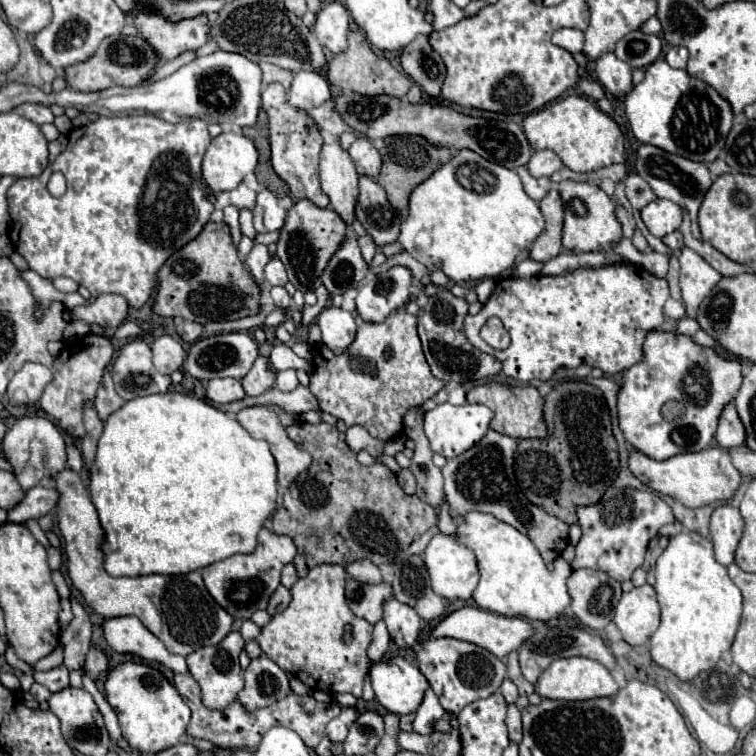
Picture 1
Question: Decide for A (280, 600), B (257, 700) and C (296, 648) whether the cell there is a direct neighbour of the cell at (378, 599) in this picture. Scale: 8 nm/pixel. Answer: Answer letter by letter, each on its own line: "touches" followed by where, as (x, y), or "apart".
A: apart
B: apart
C: touches (350, 608)

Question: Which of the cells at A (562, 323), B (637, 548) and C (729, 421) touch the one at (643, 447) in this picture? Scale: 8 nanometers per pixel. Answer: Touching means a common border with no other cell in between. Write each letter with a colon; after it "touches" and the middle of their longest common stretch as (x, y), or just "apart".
A: touches (643, 351)
B: apart
C: touches (718, 420)

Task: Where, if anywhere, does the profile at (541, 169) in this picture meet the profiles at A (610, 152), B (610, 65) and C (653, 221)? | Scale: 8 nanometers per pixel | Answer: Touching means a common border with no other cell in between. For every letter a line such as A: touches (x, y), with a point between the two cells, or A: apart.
A: touches (553, 151)
B: apart
C: apart

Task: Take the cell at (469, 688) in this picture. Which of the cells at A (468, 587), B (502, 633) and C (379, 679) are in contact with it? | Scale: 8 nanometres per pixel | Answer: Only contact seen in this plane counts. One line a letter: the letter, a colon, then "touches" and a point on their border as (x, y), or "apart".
A: apart
B: touches (469, 642)
C: touches (422, 673)

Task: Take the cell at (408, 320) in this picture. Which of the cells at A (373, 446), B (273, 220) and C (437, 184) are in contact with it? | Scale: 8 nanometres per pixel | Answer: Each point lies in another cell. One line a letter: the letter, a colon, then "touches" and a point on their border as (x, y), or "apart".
A: touches (367, 431)
B: apart
C: apart

